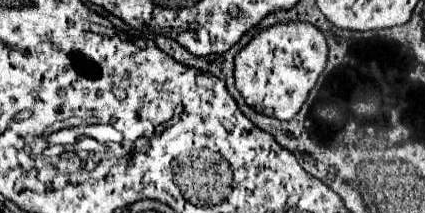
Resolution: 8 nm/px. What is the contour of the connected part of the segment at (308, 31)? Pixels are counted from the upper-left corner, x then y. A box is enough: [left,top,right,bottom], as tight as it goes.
[235,22,329,120]

